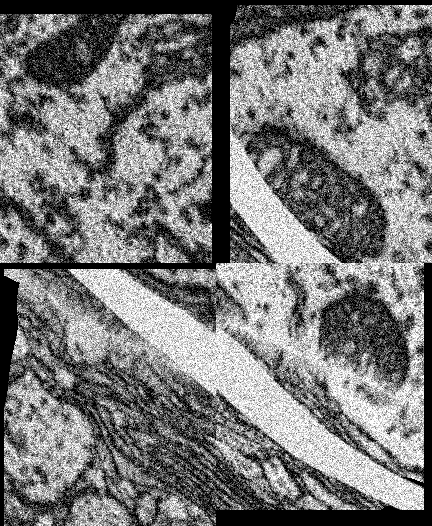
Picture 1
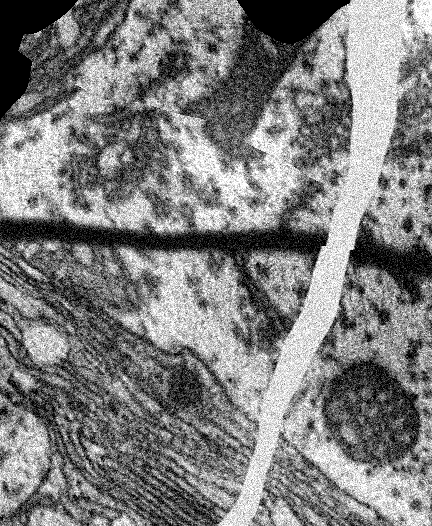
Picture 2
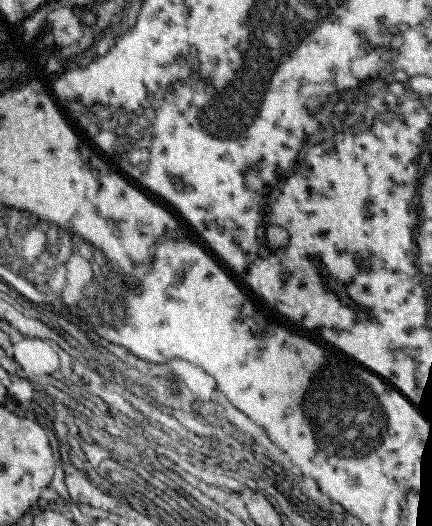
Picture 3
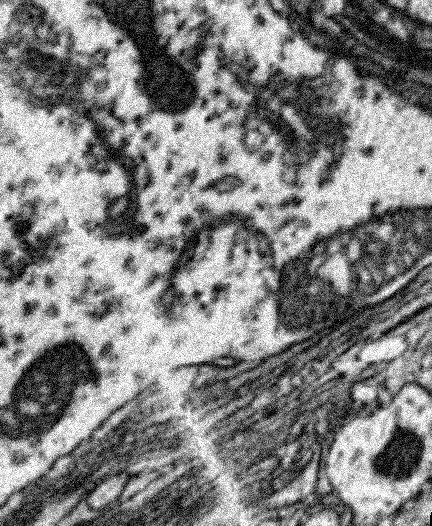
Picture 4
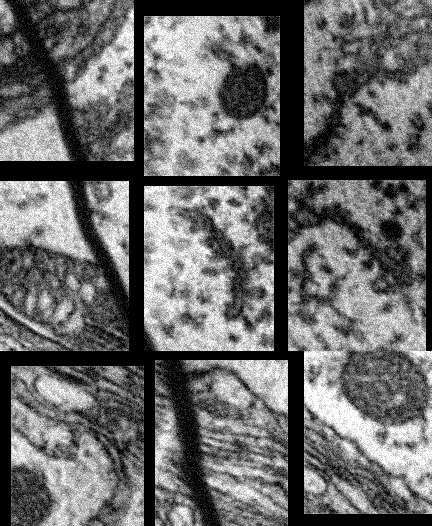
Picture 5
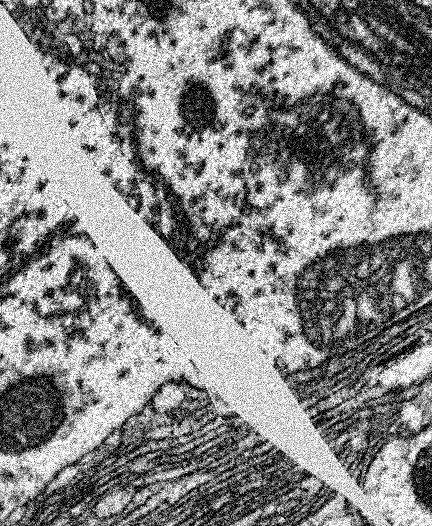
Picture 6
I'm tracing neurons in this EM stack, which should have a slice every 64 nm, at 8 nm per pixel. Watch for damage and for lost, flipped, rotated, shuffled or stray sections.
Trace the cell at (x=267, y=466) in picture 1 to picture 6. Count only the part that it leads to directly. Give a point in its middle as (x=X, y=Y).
(x=111, y=503)

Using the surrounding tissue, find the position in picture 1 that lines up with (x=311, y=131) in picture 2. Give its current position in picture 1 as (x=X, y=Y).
(x=163, y=58)

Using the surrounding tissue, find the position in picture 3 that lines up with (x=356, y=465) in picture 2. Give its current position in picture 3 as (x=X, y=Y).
(x=324, y=459)

